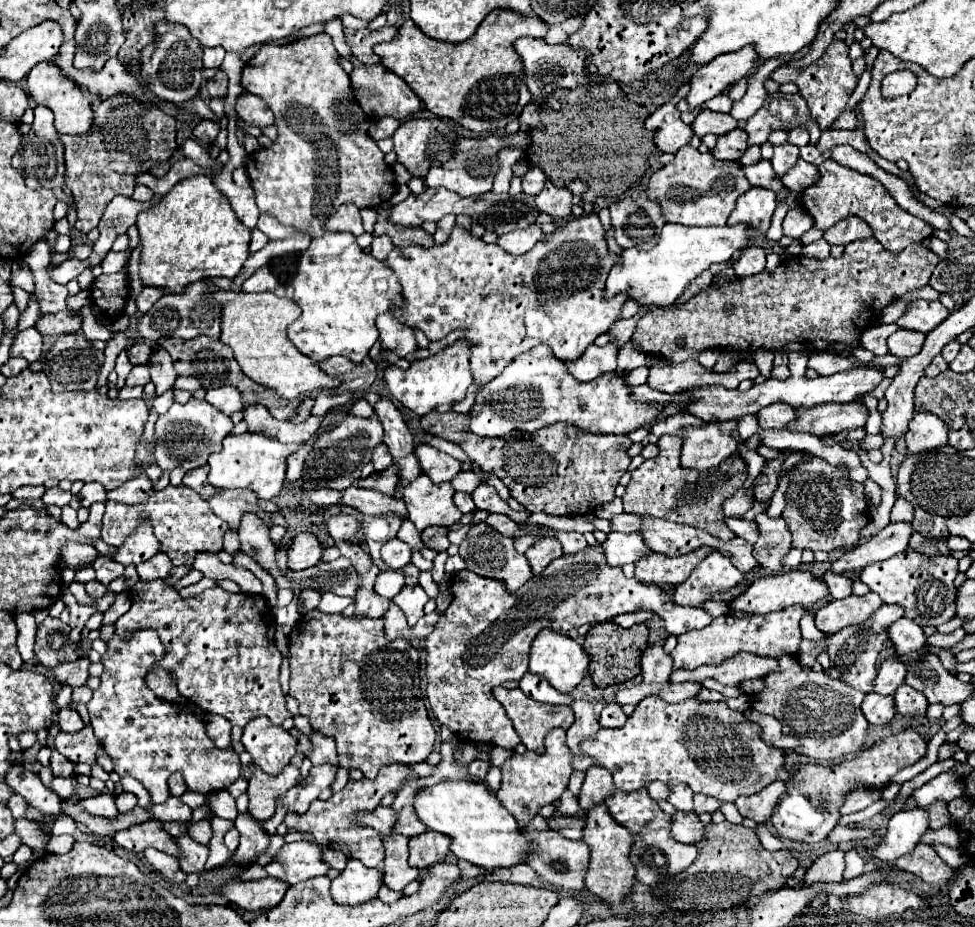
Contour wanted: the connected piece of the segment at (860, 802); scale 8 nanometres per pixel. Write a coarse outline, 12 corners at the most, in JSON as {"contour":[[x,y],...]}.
{"contour":[[854,789],[840,813],[862,811],[880,799],[880,789]]}

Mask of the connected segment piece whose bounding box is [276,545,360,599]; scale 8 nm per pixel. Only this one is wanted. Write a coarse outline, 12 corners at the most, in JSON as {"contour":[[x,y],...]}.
{"contour":[[288,549],[276,563],[294,587],[356,597],[360,575],[348,557],[290,571]]}

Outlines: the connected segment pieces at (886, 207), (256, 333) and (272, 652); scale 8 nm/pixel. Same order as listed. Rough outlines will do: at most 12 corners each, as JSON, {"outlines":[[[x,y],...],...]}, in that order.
{"outlines":[[[828,159],[802,205],[826,231],[858,215],[888,251],[932,235],[874,177]],[[274,293],[212,297],[220,341],[252,381],[294,399],[338,385],[288,341]],[[138,581],[154,629],[178,693],[244,727],[292,717],[262,595]]]}

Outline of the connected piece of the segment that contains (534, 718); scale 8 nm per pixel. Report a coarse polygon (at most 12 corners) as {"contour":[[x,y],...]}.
{"contour":[[496,687],[526,749],[544,751],[550,729],[574,721],[566,705],[540,703]]}

